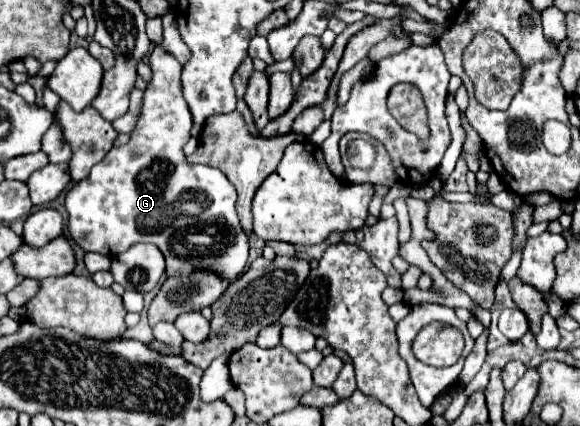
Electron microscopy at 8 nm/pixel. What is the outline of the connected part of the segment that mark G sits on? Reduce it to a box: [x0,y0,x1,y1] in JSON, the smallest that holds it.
[66,18,248,282]

